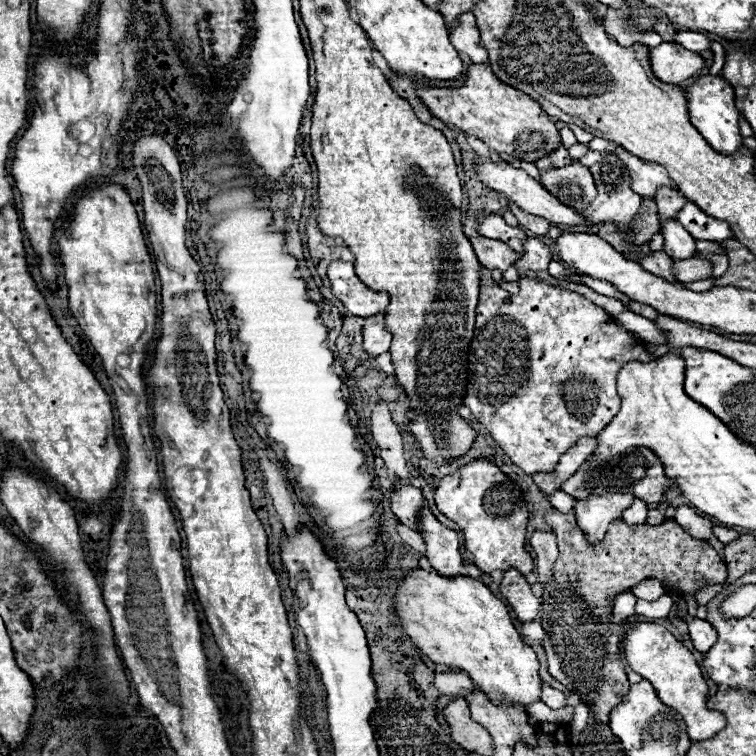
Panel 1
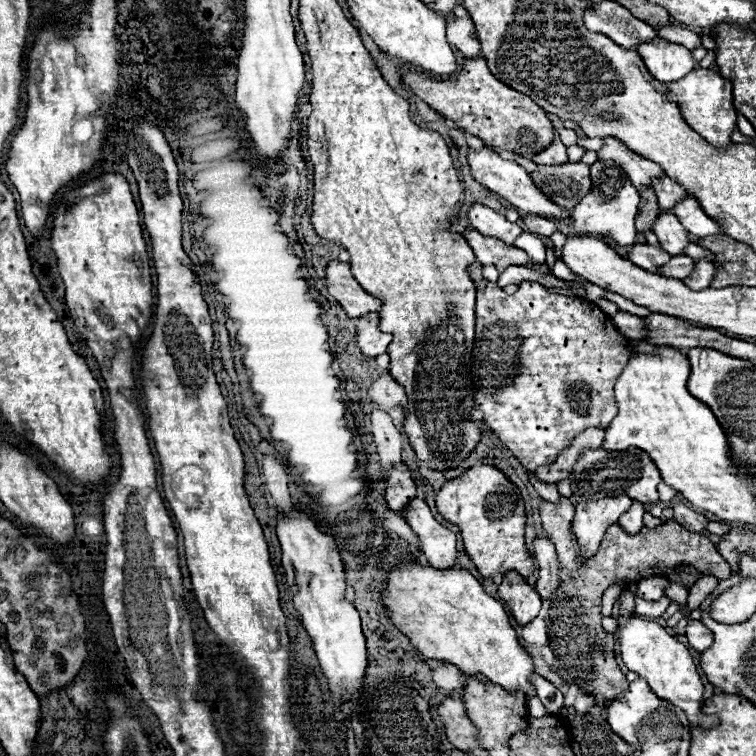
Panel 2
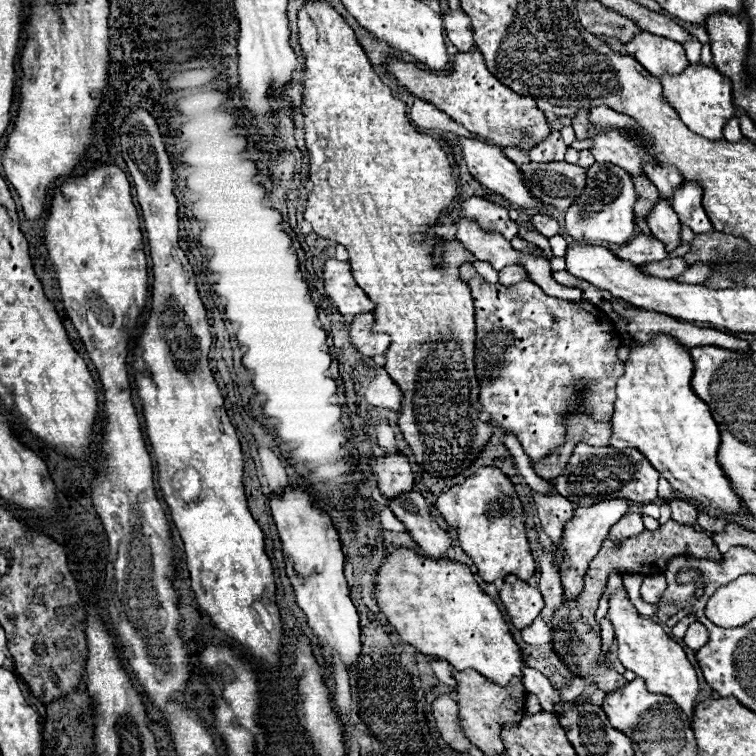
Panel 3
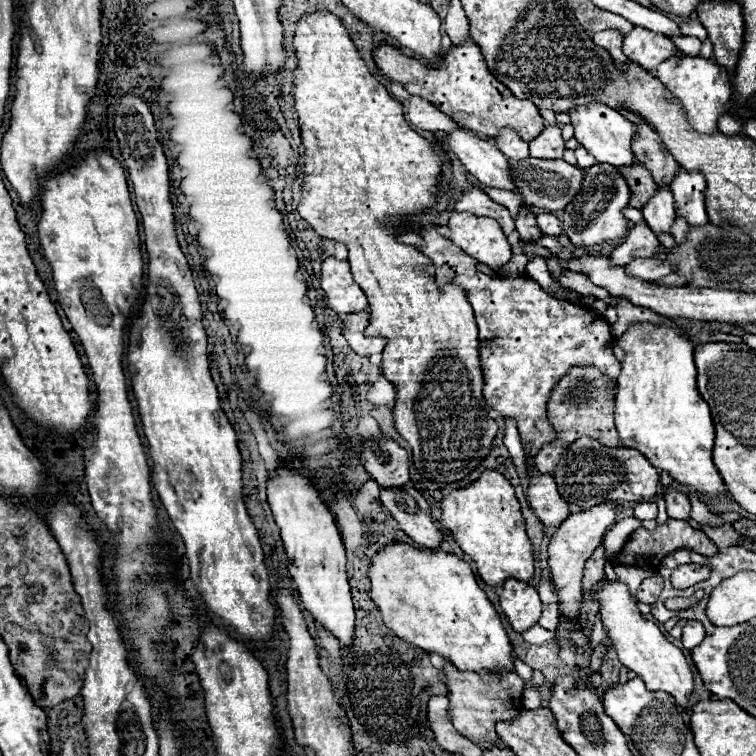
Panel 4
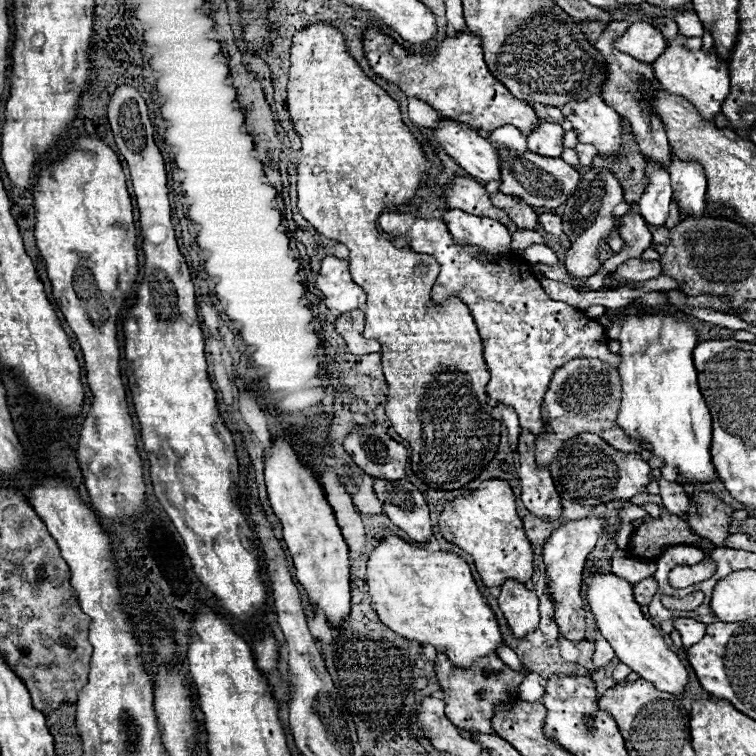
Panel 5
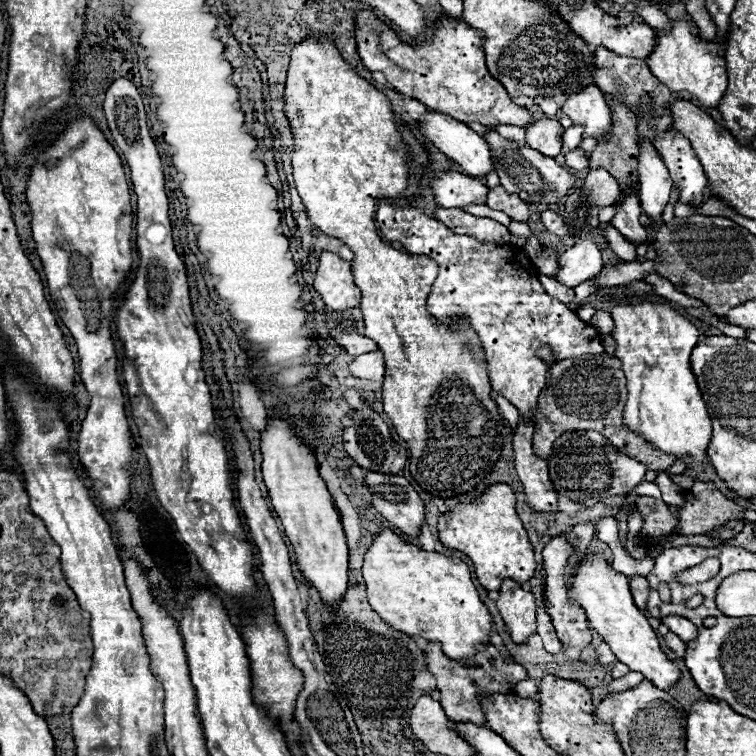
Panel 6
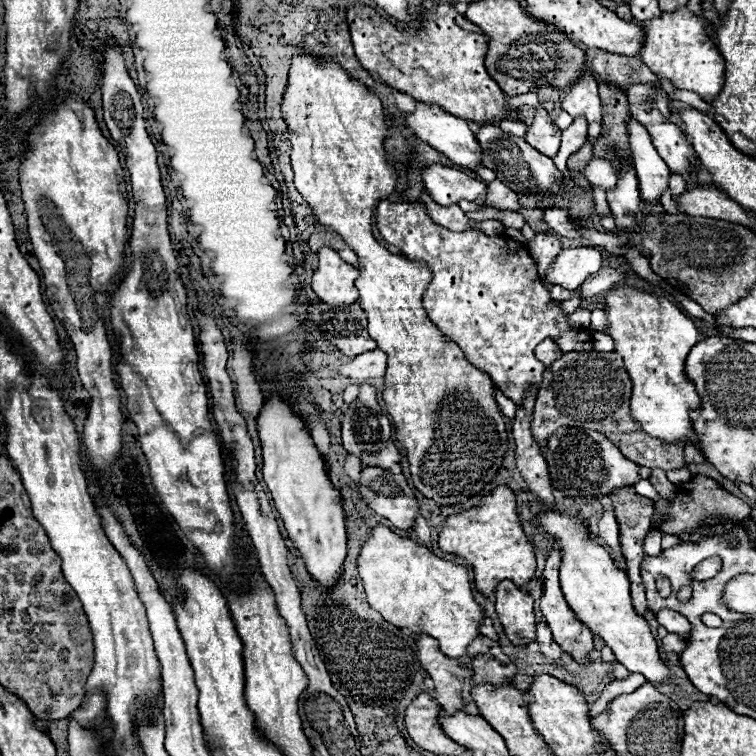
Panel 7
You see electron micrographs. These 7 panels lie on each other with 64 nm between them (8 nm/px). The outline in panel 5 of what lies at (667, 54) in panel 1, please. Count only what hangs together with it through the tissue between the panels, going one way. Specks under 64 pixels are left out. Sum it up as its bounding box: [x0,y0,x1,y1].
[616,22,668,64]

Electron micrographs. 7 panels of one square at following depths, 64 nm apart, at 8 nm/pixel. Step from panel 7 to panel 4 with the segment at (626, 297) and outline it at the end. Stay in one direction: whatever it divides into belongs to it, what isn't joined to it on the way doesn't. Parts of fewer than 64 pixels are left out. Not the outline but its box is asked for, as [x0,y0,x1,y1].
[614,324,726,498]

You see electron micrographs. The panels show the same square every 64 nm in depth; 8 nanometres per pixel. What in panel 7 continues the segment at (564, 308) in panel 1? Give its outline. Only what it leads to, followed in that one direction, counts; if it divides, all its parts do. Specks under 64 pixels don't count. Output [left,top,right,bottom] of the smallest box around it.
[376,200,594,406]

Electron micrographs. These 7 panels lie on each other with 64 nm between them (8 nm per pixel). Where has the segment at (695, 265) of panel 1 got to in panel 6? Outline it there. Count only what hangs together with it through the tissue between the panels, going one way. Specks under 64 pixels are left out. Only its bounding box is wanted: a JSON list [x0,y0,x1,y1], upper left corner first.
[596,260,654,288]

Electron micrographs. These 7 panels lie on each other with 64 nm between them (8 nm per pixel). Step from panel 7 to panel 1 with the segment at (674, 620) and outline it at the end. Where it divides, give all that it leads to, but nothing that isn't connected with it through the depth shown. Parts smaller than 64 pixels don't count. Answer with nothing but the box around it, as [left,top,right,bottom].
[688,618,718,652]

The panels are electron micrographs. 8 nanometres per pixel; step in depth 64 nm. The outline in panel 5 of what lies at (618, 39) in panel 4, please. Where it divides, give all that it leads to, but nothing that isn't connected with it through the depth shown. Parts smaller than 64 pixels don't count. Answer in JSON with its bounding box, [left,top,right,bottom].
[596,20,672,170]

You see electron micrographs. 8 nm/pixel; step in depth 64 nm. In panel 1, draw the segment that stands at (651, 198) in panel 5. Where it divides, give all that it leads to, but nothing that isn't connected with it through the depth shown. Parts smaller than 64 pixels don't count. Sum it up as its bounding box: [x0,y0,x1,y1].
[662,222,696,260]

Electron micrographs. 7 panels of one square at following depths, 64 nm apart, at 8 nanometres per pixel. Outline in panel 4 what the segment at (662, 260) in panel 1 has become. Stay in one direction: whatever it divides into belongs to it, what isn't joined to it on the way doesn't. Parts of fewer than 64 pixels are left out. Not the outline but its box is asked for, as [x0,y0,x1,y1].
[610,224,660,264]

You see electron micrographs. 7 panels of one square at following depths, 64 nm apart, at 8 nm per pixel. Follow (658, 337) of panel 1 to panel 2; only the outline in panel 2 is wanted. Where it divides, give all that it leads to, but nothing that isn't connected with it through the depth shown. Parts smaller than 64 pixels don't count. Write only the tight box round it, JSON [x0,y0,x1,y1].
[612,312,648,340]

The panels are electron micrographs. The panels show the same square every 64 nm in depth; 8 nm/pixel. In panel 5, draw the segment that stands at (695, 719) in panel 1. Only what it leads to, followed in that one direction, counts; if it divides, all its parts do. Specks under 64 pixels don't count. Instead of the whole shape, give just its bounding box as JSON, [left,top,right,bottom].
[584,574,688,696]

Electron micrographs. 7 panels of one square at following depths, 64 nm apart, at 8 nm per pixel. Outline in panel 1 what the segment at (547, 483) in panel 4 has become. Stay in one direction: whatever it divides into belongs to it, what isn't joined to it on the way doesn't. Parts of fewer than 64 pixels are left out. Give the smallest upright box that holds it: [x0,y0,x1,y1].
[536,510,726,724]

